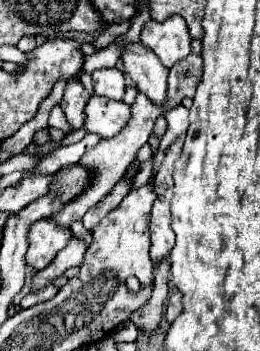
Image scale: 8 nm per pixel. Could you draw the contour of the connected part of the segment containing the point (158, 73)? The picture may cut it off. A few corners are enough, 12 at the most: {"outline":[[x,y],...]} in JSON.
{"outline":[[142,43],[124,45],[124,73],[164,103],[168,69]]}

